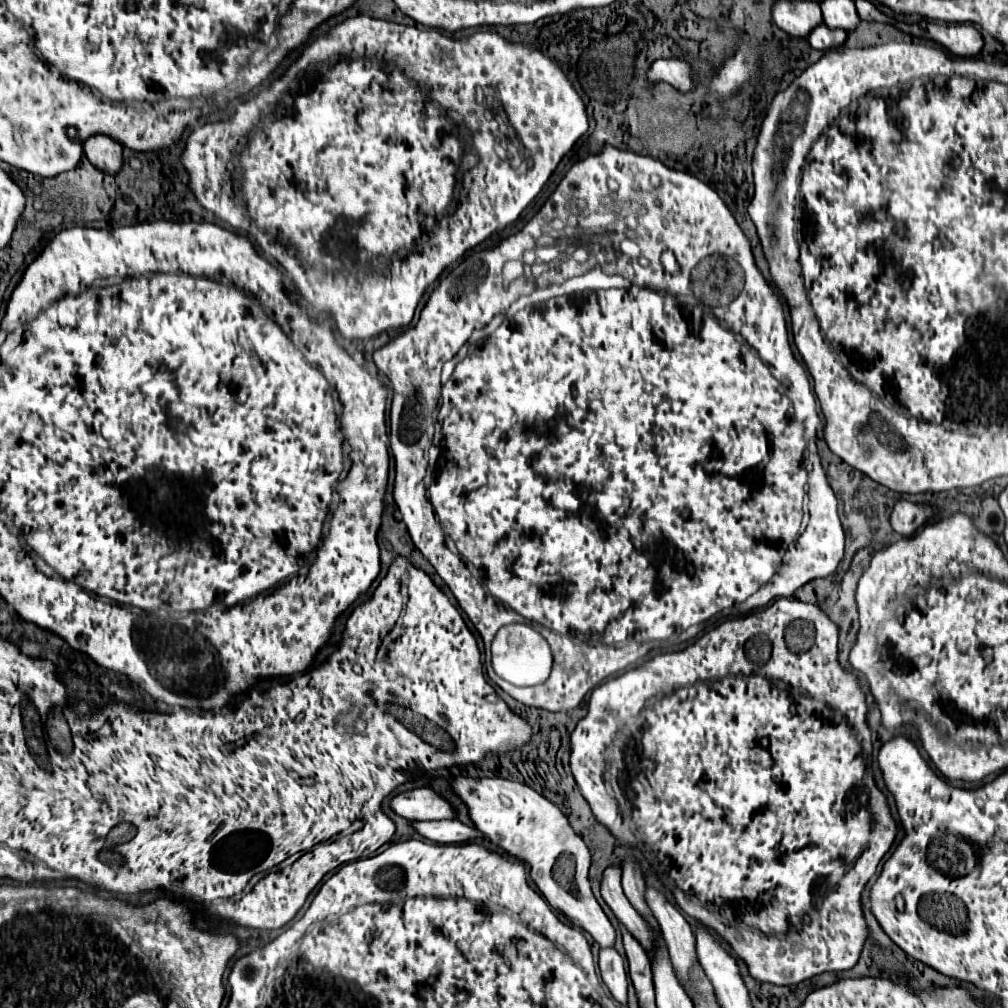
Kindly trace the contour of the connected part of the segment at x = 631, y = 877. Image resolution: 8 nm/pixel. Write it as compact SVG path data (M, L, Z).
M627 861L623 865L623 891L625 891L625 897L631 901L631 905L637 909L639 915L643 915L653 927L659 929L659 923L657 919L653 917L653 911L649 909L649 905L645 903L645 881L643 881L643 875L641 875L641 869L633 863L633 861Z

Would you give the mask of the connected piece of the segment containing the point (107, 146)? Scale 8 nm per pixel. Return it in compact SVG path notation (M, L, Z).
M93 135L85 143L85 155L99 171L115 175L123 167L123 147L107 135Z

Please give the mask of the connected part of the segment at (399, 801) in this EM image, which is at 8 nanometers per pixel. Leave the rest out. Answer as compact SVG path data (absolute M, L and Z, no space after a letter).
M413 789L399 793L389 803L391 811L409 821L431 821L431 819L455 819L451 805L437 795L433 789Z

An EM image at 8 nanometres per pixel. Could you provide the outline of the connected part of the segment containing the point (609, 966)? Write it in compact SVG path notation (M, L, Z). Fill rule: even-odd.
M601 949L599 953L599 971L601 979L611 991L613 999L621 1005L627 1005L627 973L621 955L615 949Z

